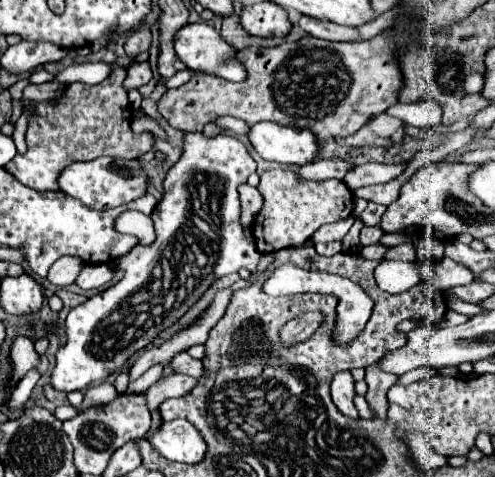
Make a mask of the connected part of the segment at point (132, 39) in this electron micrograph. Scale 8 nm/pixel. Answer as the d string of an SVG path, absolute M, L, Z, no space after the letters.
M143 24L139 30L135 30L135 32L127 38L127 42L125 42L125 52L127 52L127 56L135 58L137 54L147 52L149 48L151 48L151 30L149 30L147 24Z

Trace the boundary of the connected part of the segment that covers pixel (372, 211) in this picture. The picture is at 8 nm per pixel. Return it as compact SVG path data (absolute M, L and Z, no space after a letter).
M369 202L367 208L359 214L359 218L361 218L367 226L377 226L377 224L381 222L381 216L385 214L385 210L387 210L387 206L377 204L377 202Z

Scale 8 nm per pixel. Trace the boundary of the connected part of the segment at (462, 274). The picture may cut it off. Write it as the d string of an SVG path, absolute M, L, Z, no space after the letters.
M443 258L441 262L425 262L423 274L439 290L447 290L453 286L465 286L473 280L473 274L465 266L453 262L451 258Z

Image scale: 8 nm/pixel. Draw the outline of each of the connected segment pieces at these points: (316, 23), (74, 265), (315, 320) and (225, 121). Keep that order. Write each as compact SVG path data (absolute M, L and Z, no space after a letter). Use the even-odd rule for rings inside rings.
M301 16L297 26L301 26L307 34L325 38L325 40L357 40L359 38L359 32L355 28L339 26L335 22L327 22L327 20L319 20L311 16Z
M65 256L65 258L59 258L51 268L49 268L49 274L47 274L47 280L51 284L57 284L57 286L69 286L75 282L75 278L79 276L79 270L83 268L83 262L81 258L75 258L75 256Z
M315 312L315 314L305 314L301 318L295 318L295 320L287 322L281 330L283 342L295 344L295 342L303 342L303 340L311 338L311 334L317 330L321 320L323 320L323 316L319 312Z
M217 118L215 124L231 134L247 134L249 126L243 120L235 120L235 118Z

